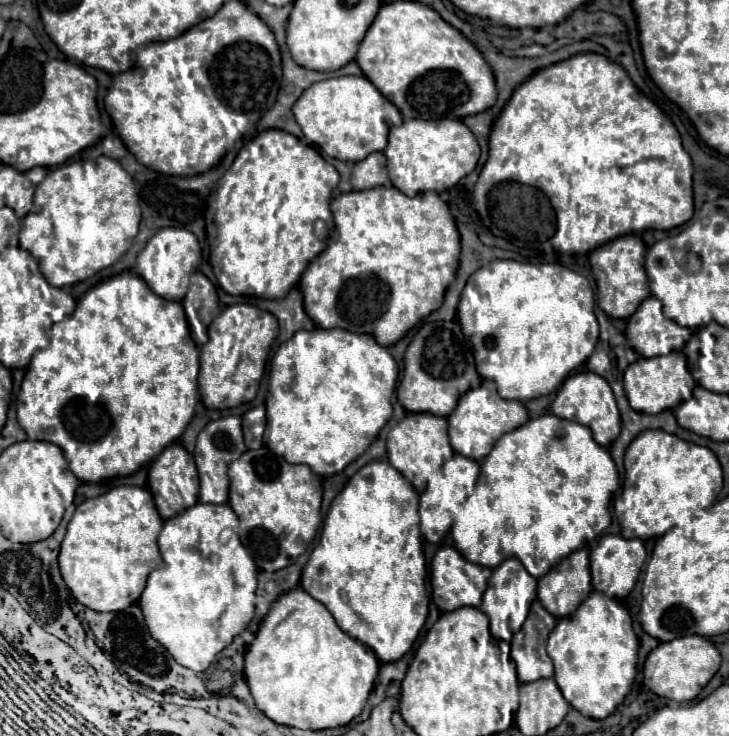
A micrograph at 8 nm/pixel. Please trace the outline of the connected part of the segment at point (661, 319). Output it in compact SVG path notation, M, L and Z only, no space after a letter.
M649 296L627 320L625 334L637 354L653 358L681 350L691 338L691 332L691 328L681 328L671 318L665 318L663 304L655 296Z

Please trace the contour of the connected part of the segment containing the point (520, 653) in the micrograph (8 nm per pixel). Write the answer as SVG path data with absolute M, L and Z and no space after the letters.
M539 600L531 604L529 618L511 640L511 658L515 660L519 682L553 676L553 660L549 658L545 644L555 622L555 616L551 616Z

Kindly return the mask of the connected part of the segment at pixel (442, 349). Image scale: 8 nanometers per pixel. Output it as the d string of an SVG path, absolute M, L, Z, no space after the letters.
M425 322L409 342L403 362L405 368L403 380L397 388L397 398L401 406L409 412L449 416L457 406L457 398L481 384L471 348L467 346L457 322Z

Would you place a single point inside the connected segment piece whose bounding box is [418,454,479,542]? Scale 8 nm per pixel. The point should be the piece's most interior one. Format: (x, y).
(448, 487)

